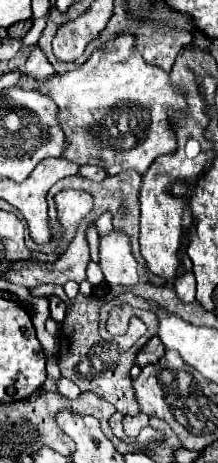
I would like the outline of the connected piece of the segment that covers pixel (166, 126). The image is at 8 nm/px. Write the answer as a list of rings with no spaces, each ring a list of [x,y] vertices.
[[[128,32],[116,34],[114,38],[104,42],[74,72],[54,74],[52,78],[44,82],[36,82],[22,74],[18,86],[42,90],[46,96],[50,96],[58,104],[58,110],[60,110],[58,116],[62,120],[66,138],[70,140],[70,148],[66,148],[66,156],[62,158],[74,160],[76,164],[96,164],[104,168],[110,176],[120,174],[124,170],[136,170],[144,174],[158,156],[170,154],[176,148],[174,118],[170,114],[174,110],[180,112],[182,108],[186,108],[186,96],[178,88],[178,84],[170,80],[170,72],[162,70],[160,66],[148,64],[140,56],[140,52],[134,46],[134,36]]]

